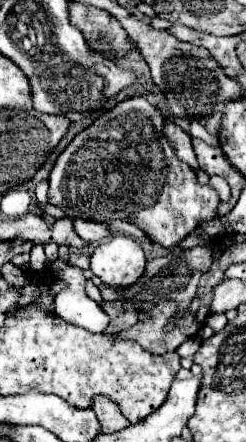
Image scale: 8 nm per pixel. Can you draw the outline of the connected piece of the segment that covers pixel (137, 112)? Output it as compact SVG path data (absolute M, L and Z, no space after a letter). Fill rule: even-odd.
M134 96L108 110L58 156L50 172L48 202L62 208L68 218L92 222L106 222L110 218L128 220L154 244L168 250L176 248L202 222L216 216L220 198L210 184L196 180L188 164L178 160L162 134L164 120L166 116L142 96Z

